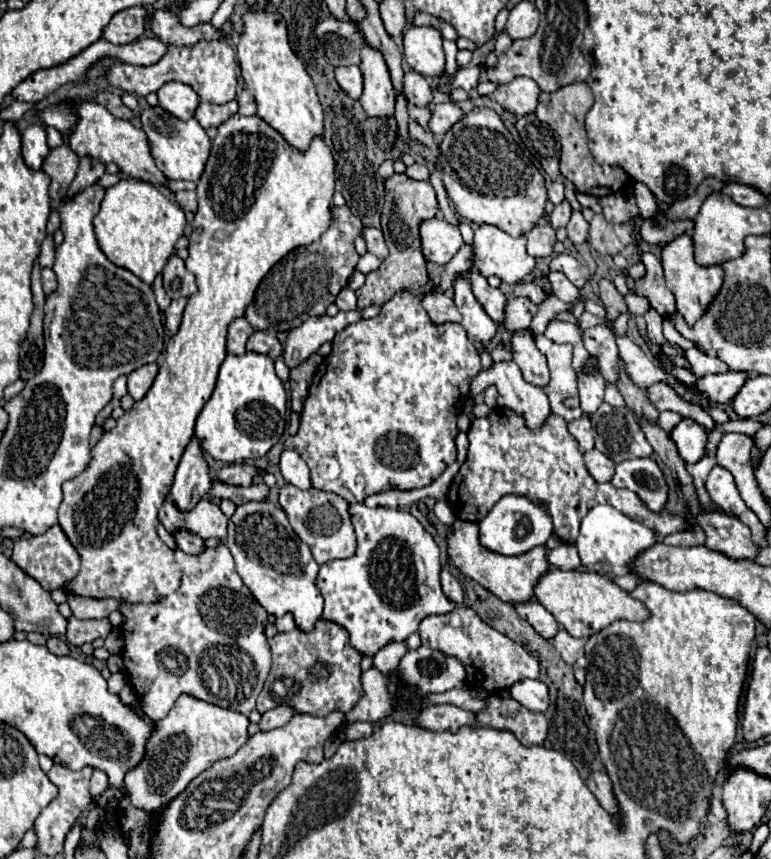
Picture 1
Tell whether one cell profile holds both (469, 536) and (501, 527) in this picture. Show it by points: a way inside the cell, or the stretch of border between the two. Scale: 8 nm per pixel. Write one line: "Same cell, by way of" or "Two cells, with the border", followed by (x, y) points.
Two cells, with the border (478, 523), (481, 544), (493, 552), (498, 552), (505, 556), (518, 556), (519, 554), (529, 552), (533, 548), (546, 546)

